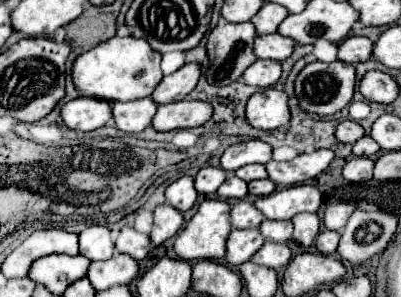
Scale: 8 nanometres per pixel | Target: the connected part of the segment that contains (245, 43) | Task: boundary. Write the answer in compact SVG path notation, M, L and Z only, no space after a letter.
M226 23L222 27L214 27L206 41L206 51L210 65L206 69L206 81L210 85L230 85L242 71L252 65L256 31L252 23Z

